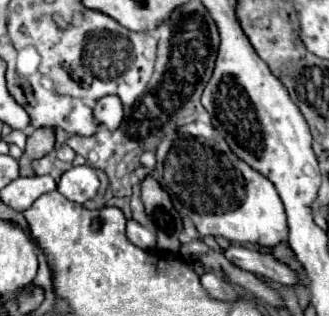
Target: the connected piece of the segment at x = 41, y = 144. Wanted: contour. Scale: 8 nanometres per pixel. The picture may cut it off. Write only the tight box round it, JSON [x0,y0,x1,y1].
[19,127,55,177]

